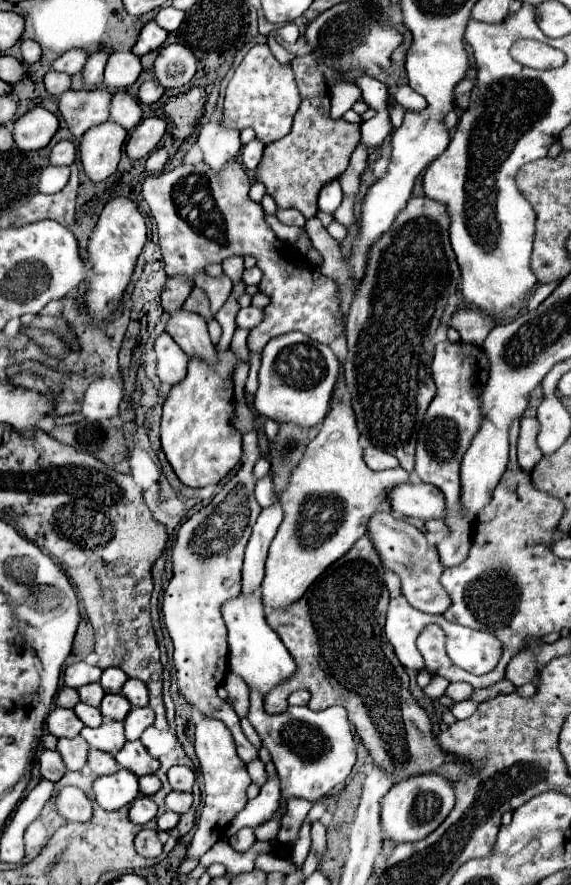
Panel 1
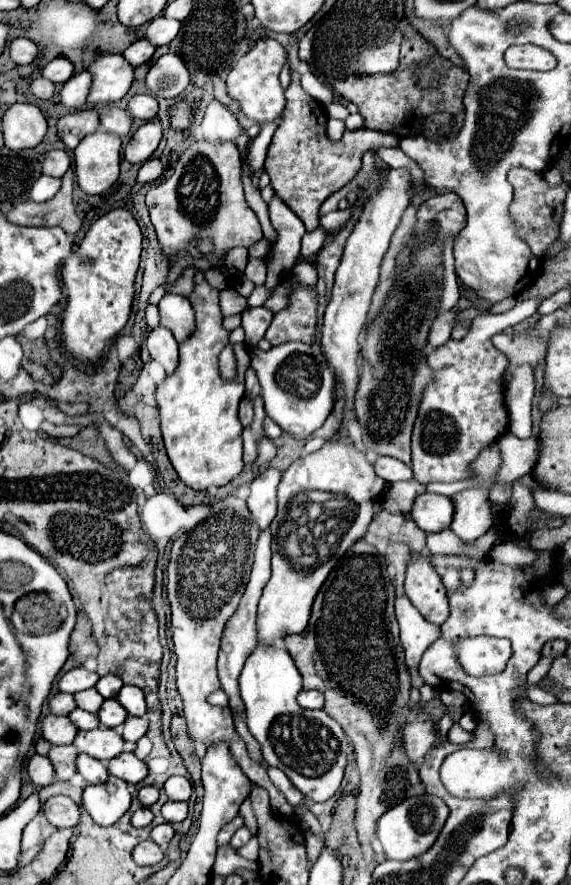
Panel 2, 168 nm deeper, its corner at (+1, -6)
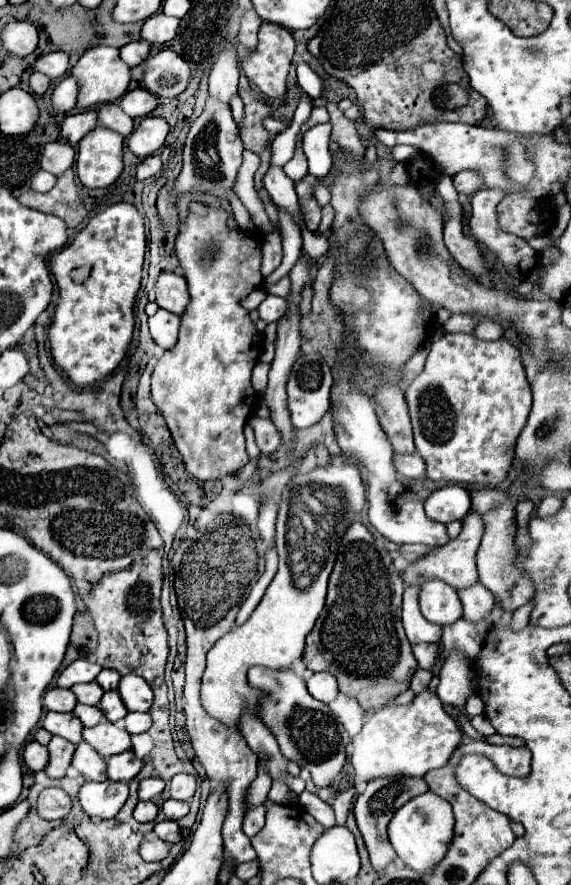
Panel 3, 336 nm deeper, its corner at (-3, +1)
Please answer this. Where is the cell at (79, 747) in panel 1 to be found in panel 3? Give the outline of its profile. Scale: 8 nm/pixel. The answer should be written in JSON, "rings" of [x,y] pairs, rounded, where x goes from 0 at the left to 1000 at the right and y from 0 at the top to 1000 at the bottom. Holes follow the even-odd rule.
{"rings":[[[91,833],[91,837],[84,840],[84,851],[88,851],[88,858],[84,858],[84,864],[77,869],[77,873],[88,878],[88,880],[105,880],[116,876],[116,869],[126,860],[126,853],[130,853],[130,846],[133,842],[126,842],[123,837],[109,835],[109,833]]]}

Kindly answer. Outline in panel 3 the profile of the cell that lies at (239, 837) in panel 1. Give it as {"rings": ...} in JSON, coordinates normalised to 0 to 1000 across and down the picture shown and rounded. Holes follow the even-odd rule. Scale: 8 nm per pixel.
{"rings":[[[455,910],[452,914],[438,914],[427,925],[427,941],[434,946],[445,946],[462,930],[466,930],[466,910]]]}

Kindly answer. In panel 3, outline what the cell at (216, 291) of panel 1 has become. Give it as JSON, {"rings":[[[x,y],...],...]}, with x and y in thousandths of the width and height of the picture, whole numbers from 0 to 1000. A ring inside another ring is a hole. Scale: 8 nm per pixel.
{"rings":[[[445,327],[445,329],[441,329],[441,331],[424,340],[424,345],[427,345],[431,349],[441,351],[441,349],[448,349],[448,347],[466,338],[466,333],[469,333],[469,331],[466,331],[462,327]]]}

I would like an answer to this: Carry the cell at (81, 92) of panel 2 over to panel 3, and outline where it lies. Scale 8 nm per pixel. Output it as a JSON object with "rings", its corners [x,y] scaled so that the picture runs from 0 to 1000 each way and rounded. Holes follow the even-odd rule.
{"rings":[[[116,87],[91,103],[91,119],[98,125],[116,128],[133,121],[133,110],[137,110],[137,94],[130,87]]]}

